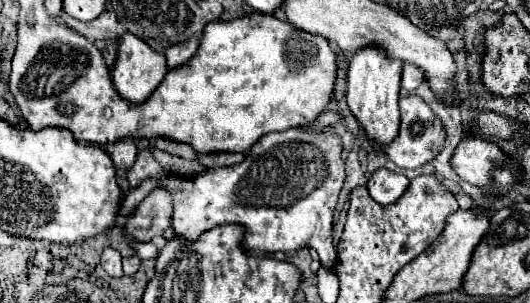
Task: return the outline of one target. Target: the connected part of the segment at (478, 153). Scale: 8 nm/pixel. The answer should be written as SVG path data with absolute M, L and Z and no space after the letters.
M464 137L454 149L450 165L462 181L486 187L492 181L492 171L506 165L506 153L494 143Z

